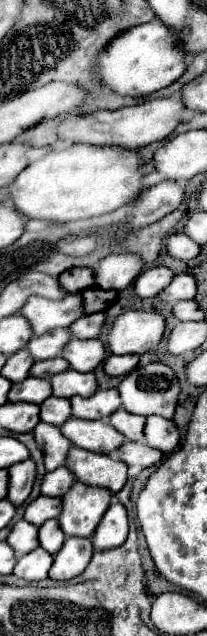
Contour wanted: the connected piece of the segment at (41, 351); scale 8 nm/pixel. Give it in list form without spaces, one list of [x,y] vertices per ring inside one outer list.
[[[55,329],[55,331],[45,333],[41,337],[33,337],[33,341],[29,341],[27,349],[35,357],[35,361],[45,361],[45,359],[61,357],[63,347],[71,339],[73,339],[73,335],[69,333],[69,329]]]

